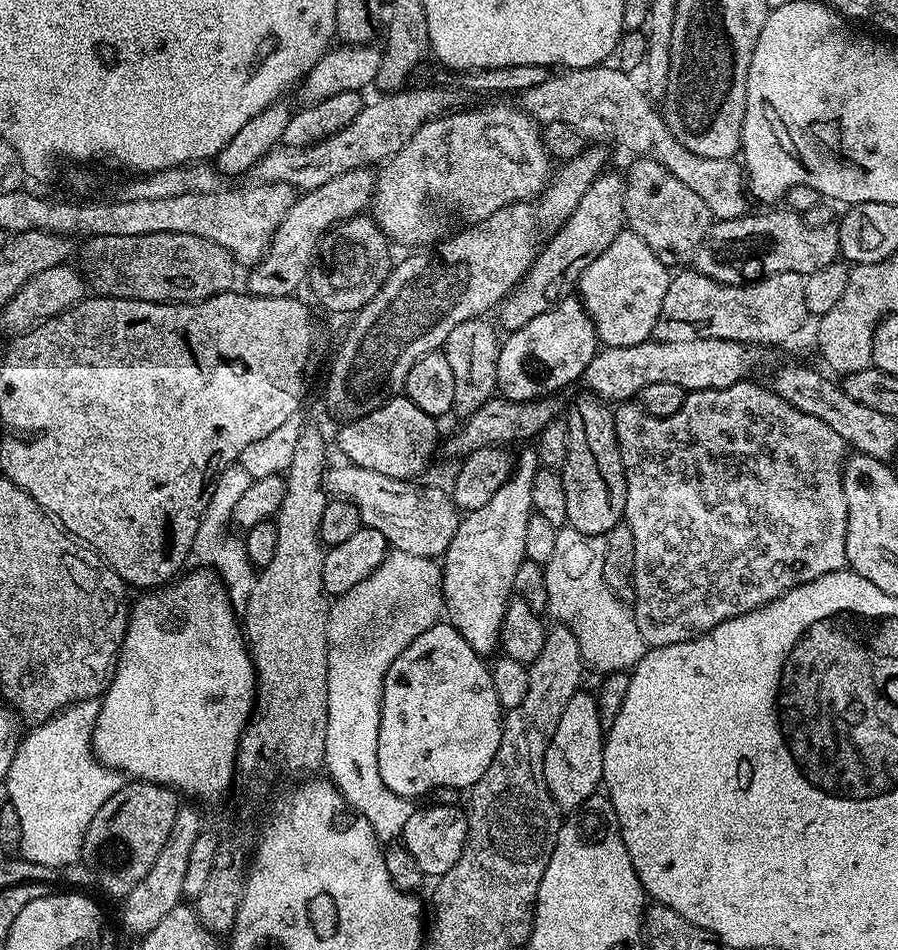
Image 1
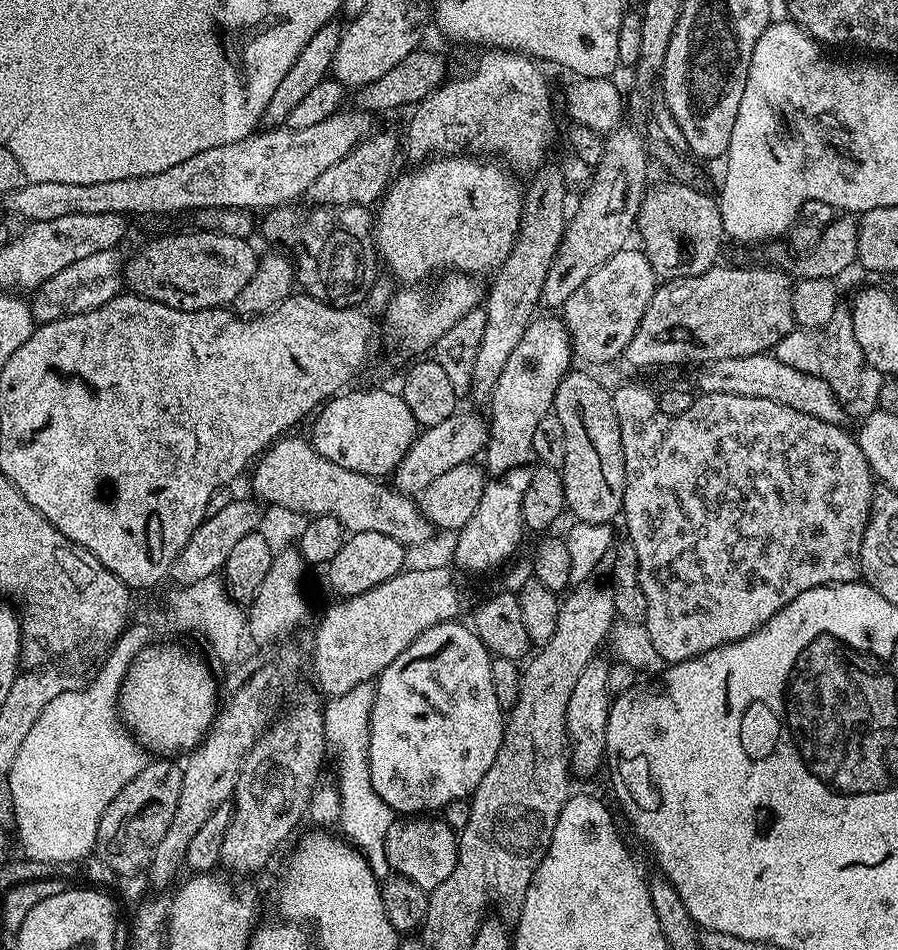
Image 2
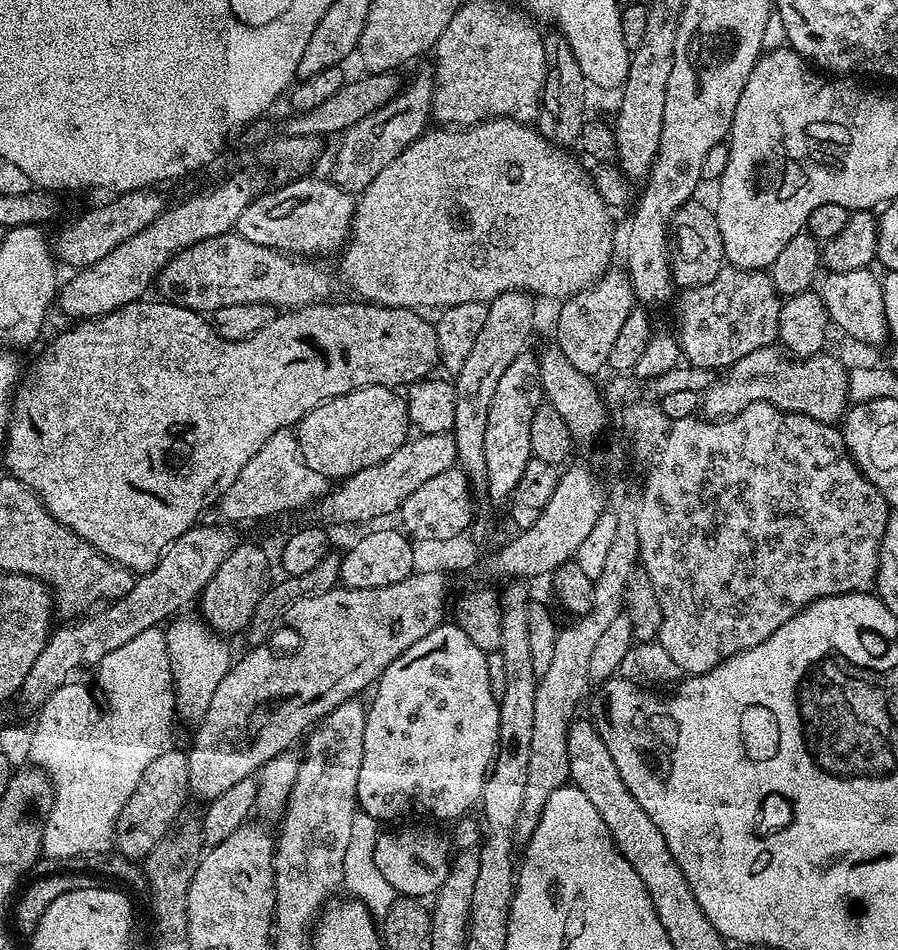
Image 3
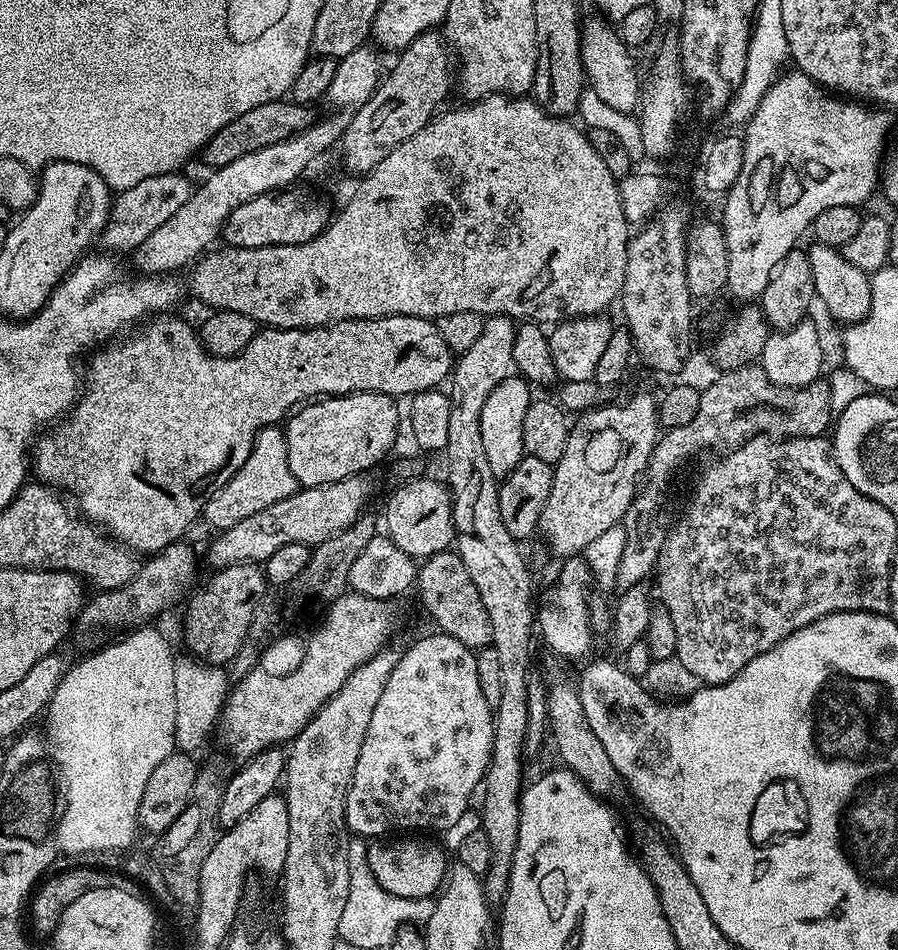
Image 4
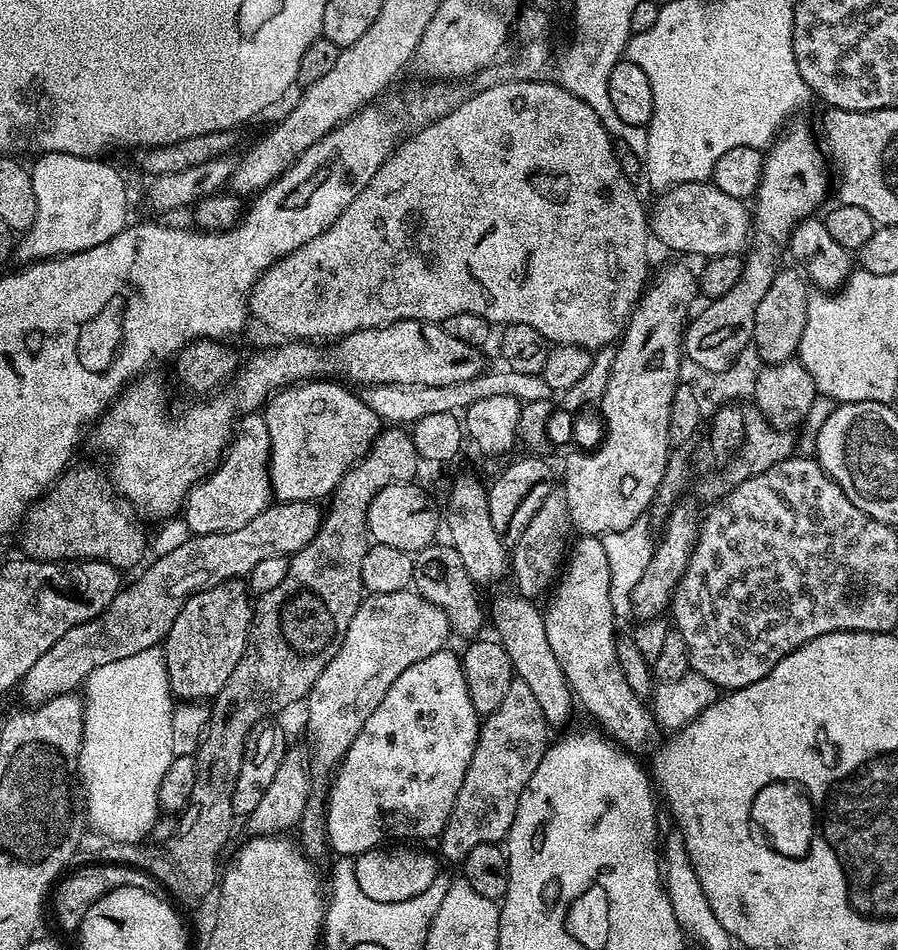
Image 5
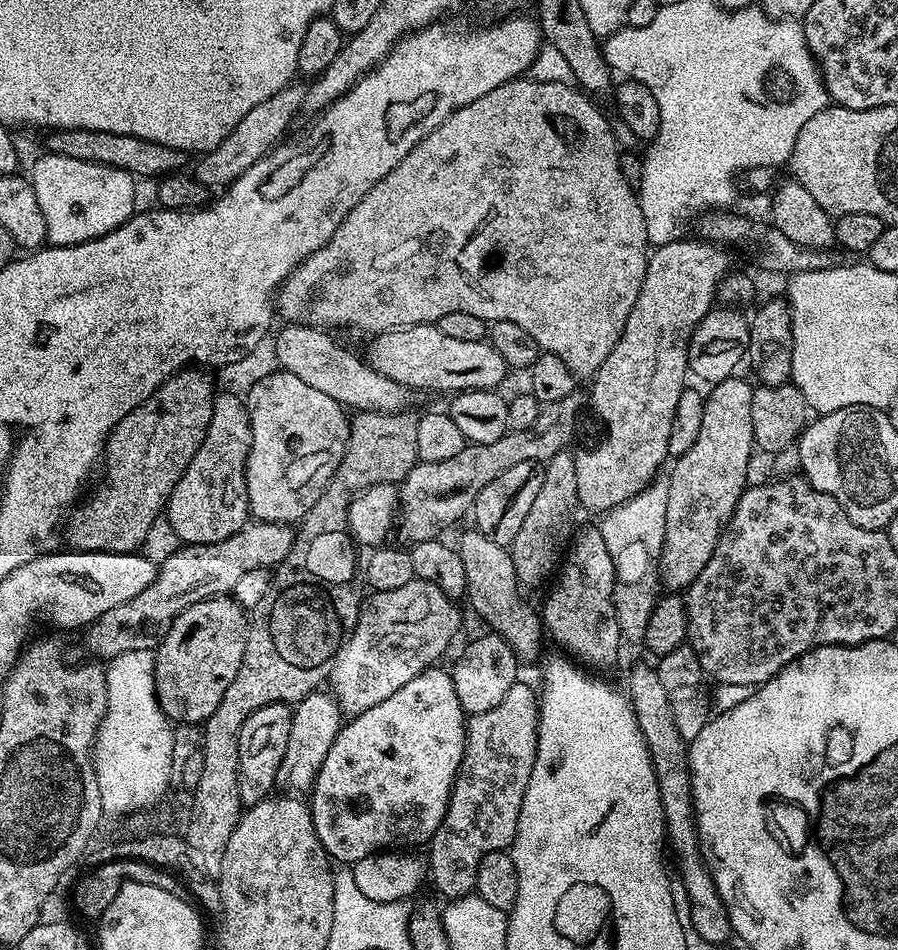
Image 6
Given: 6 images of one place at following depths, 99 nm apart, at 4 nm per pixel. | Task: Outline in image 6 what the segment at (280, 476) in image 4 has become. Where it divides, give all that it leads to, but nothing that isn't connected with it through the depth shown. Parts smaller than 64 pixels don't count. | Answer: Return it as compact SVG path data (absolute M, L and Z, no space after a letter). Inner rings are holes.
M221 391L212 401L212 417L204 441L174 490L168 493L168 524L185 545L222 542L249 523L246 469L252 427L245 401L241 397L240 400L232 392Z

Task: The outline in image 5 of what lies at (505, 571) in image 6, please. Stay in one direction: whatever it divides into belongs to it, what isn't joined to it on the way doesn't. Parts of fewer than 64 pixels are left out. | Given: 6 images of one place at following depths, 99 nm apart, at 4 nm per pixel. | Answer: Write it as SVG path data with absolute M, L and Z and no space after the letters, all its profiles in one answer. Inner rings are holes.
M515 591L504 592L496 596L490 604L490 624L496 627L495 635L500 645L510 654L512 671L519 683L530 686L538 706L542 706L542 714L553 729L560 728L572 716L574 697L568 679L564 677L558 658L554 658L554 650L550 650L550 638L546 638L546 622L541 609L531 599L517 594Z

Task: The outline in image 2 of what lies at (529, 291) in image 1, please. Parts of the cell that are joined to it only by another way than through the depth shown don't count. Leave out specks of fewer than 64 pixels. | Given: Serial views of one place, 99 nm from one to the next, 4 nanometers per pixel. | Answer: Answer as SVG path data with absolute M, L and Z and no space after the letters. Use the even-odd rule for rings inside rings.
M629 122L621 123L615 131L607 133L602 162L594 166L592 183L579 197L576 213L567 221L560 248L548 268L546 282L542 282L541 305L548 310L563 309L566 298L614 254L629 247L634 236L640 204L649 187L648 152L644 149L644 136Z

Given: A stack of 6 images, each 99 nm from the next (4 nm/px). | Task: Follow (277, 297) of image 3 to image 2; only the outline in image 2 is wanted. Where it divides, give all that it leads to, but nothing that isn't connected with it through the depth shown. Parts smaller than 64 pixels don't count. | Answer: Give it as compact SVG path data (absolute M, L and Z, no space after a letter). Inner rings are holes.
M195 230L196 232L176 232L173 236L162 236L144 244L131 257L127 257L122 280L128 284L133 293L147 300L162 302L171 308L197 312L207 308L222 308L231 305L238 294L254 278L258 263L258 252L248 245L249 241L242 236L231 236L215 230Z

